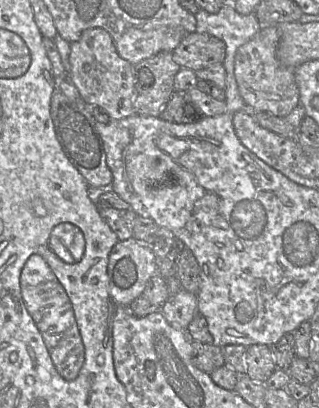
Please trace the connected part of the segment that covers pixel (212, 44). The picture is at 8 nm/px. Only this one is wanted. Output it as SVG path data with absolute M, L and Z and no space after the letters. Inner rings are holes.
M192 32L181 40L172 54L181 68L197 71L217 63L223 64L226 45L216 36Z

